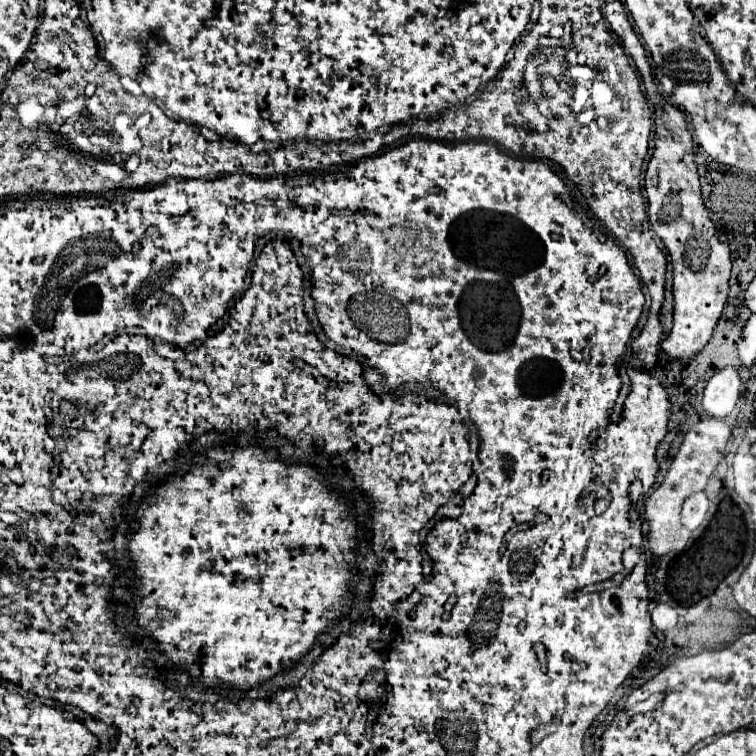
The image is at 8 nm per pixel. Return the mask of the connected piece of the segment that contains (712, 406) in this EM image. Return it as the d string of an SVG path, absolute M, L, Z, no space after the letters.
M734 367L720 369L708 381L708 387L704 391L704 399L702 399L704 411L710 417L726 417L736 407L740 393L742 393L740 373Z

